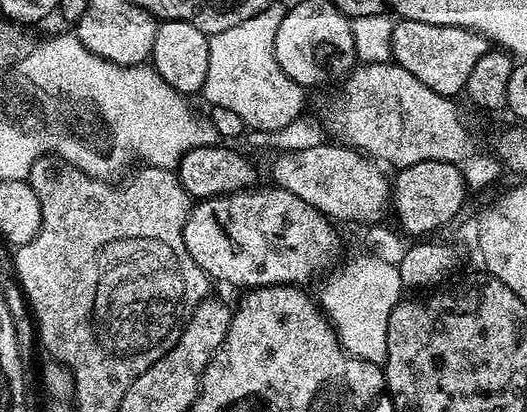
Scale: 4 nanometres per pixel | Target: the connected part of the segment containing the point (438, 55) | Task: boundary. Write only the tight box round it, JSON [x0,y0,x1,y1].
[391,20,491,98]

